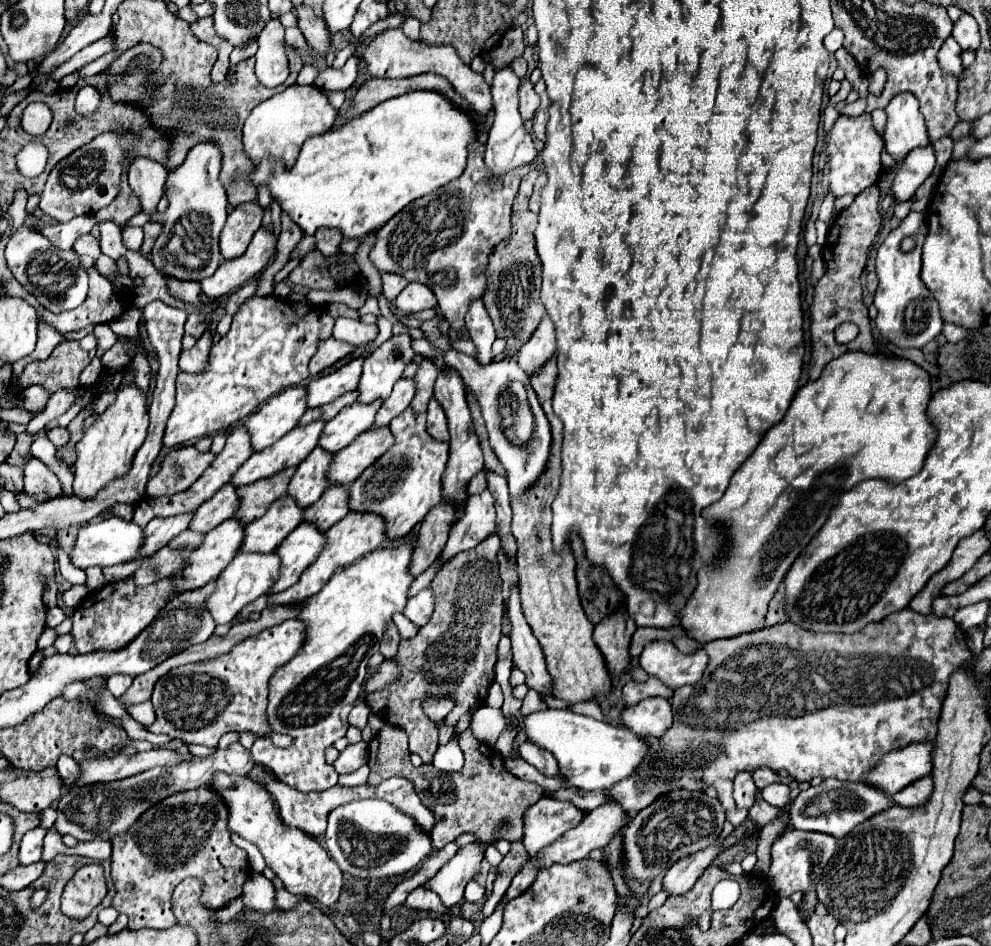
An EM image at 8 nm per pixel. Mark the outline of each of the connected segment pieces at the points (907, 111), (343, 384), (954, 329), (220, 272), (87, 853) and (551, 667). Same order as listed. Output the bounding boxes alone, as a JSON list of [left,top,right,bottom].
[[886,93,930,163],[306,357,362,409],[942,323,968,343],[200,227,276,299],[70,837,110,859],[512,355,610,705]]

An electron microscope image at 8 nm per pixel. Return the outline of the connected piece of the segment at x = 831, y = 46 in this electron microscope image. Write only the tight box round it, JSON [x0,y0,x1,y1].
[826,29,844,53]

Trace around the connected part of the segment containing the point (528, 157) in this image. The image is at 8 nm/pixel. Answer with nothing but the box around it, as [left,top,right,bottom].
[486,67,536,175]

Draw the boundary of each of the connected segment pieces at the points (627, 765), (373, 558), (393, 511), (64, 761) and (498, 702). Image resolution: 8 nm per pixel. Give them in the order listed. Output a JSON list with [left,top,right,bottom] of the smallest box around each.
[[504,709,648,795],[252,543,414,791],[348,407,448,541],[56,757,80,789],[485,681,504,708]]

